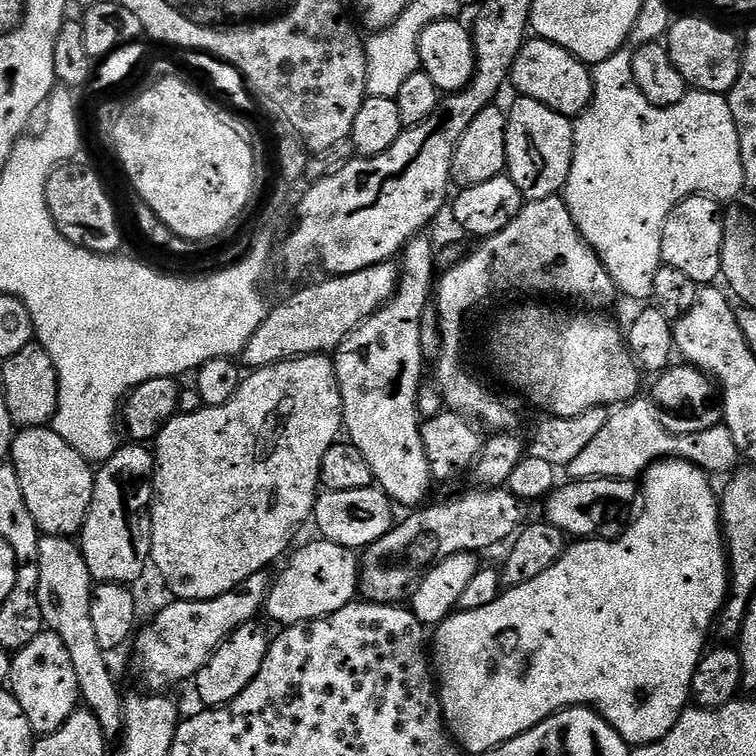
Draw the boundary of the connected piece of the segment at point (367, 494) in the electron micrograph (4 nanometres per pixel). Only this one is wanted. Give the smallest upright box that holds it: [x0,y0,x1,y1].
[314,486,394,550]

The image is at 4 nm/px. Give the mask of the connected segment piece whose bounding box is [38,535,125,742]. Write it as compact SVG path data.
M41 535L38 566L38 602L42 606L45 629L62 638L62 646L66 646L66 651L70 653L70 662L78 677L83 707L92 712L94 718L98 718L98 726L102 726L105 741L119 741L124 730L125 697L120 696L120 688L108 669L109 657L102 646L98 646L98 638L94 635L94 626L90 619L90 598L94 581L79 543L67 536Z

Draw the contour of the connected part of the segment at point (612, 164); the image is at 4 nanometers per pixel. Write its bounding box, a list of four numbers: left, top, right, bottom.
[562,50,746,301]

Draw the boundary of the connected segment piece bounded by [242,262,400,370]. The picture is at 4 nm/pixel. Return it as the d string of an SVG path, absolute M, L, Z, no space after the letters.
M385 262L366 266L366 270L358 270L345 276L329 275L328 280L320 280L317 284L308 284L288 296L280 305L269 307L268 317L250 334L250 342L246 342L242 353L242 364L245 369L255 370L277 364L283 360L295 360L297 356L318 356L335 353L340 343L349 336L366 318L381 308L396 293L396 285L400 282L400 270L395 263Z

